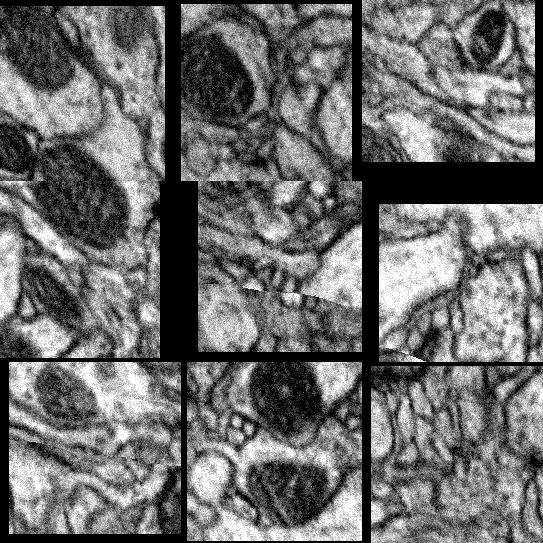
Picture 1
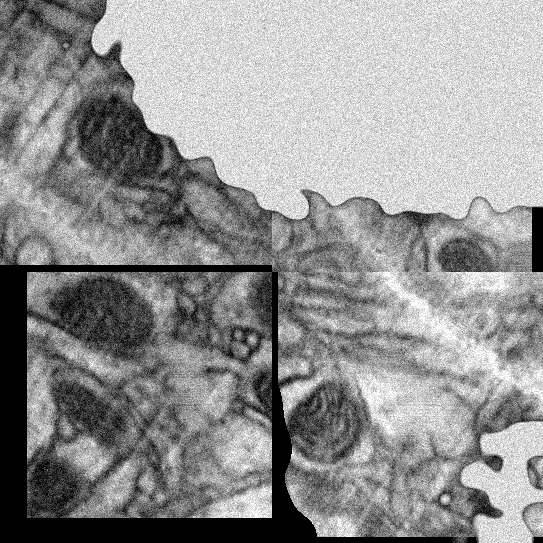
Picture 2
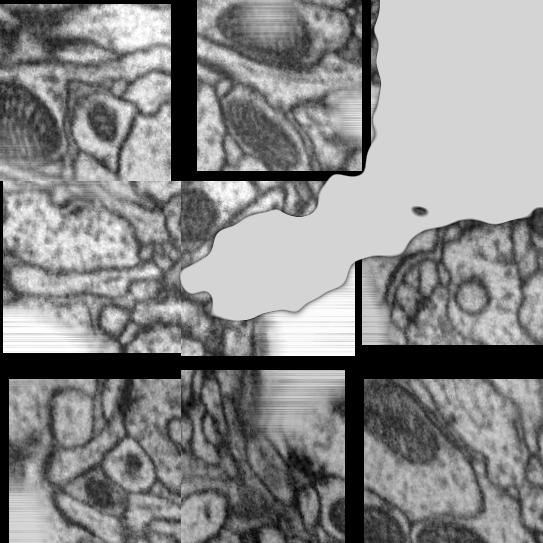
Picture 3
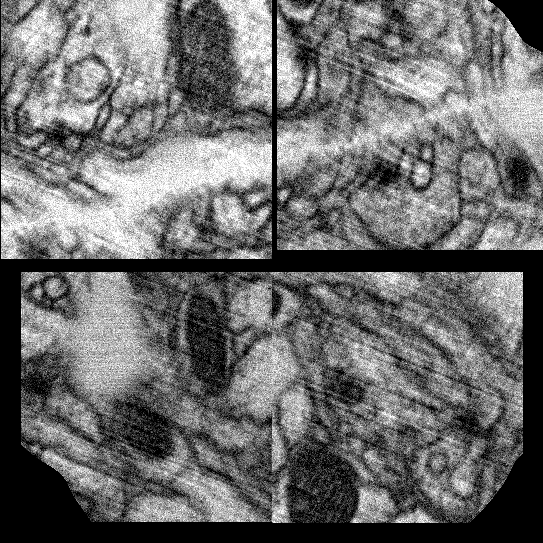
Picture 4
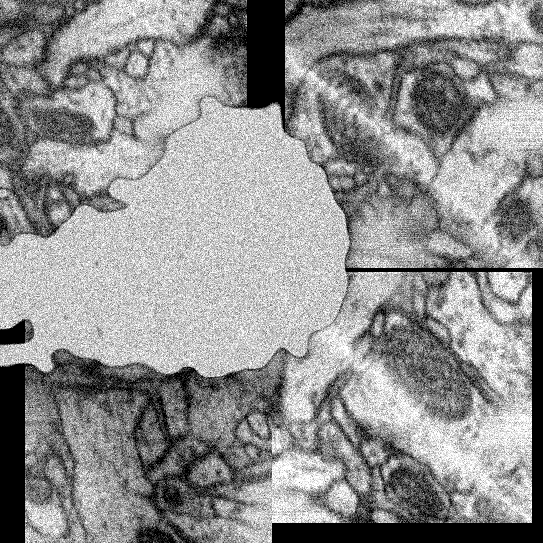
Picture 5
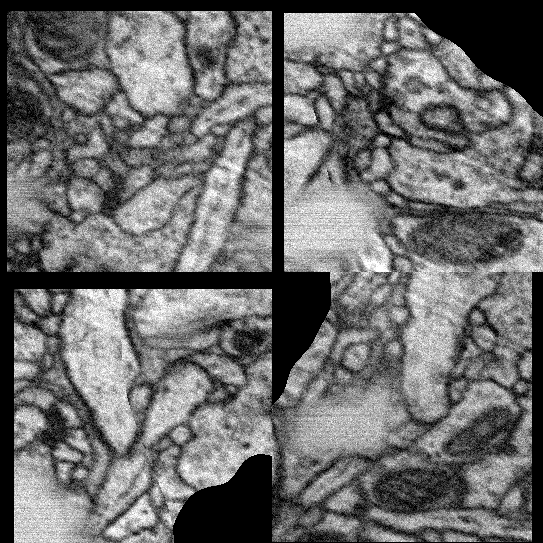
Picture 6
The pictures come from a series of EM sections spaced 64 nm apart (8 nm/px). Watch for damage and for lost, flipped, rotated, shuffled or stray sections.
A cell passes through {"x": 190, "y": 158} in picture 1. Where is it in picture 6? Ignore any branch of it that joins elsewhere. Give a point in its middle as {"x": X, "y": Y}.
{"x": 40, "y": 162}

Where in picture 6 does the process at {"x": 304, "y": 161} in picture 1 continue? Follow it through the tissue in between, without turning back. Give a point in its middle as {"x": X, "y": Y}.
{"x": 87, "y": 92}

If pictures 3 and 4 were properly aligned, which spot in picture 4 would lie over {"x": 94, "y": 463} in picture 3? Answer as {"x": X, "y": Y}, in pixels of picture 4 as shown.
{"x": 505, "y": 202}

